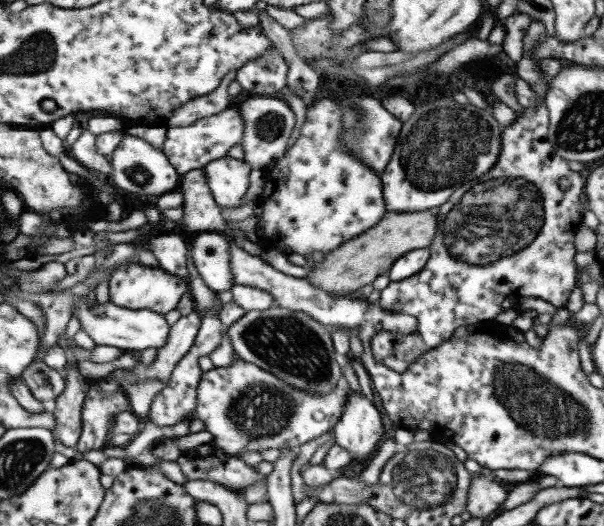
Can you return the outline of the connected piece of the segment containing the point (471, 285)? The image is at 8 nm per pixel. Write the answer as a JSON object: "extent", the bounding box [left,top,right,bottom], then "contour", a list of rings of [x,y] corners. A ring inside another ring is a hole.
{"extent":[373,19,586,373],"contour":[[[532,19],[529,28],[527,29],[524,38],[524,55],[519,62],[516,62],[516,73],[526,80],[531,87],[531,90],[536,94],[536,107],[529,107],[523,110],[522,115],[517,117],[515,122],[510,126],[505,127],[503,132],[503,148],[500,152],[499,162],[487,172],[485,176],[482,176],[481,180],[472,183],[467,187],[460,188],[458,192],[452,197],[449,203],[441,205],[438,210],[440,217],[440,229],[439,235],[432,244],[432,258],[428,262],[428,266],[420,272],[419,275],[415,275],[411,279],[402,280],[401,282],[392,282],[389,288],[382,291],[381,303],[385,308],[393,311],[407,312],[413,316],[416,316],[420,320],[420,329],[417,334],[399,334],[398,332],[387,332],[386,330],[380,332],[373,339],[373,348],[377,355],[378,361],[388,364],[392,369],[398,370],[400,373],[406,373],[409,367],[420,358],[421,355],[425,355],[437,347],[445,344],[448,340],[451,340],[456,333],[460,330],[460,327],[471,326],[481,321],[495,319],[497,315],[500,315],[506,310],[514,308],[515,304],[519,302],[519,298],[525,298],[525,296],[533,296],[533,298],[542,298],[547,302],[557,306],[558,308],[567,308],[567,301],[571,291],[579,286],[578,274],[580,272],[579,266],[575,263],[575,232],[582,223],[582,212],[585,209],[584,205],[584,186],[586,180],[583,179],[580,173],[571,170],[568,160],[561,158],[552,147],[552,144],[548,139],[548,124],[550,121],[549,111],[546,107],[546,94],[549,90],[549,82],[543,77],[543,72],[539,68],[539,60],[533,60],[529,56],[529,51],[533,49],[533,44],[536,44],[540,38],[544,38],[548,32],[543,21]],[[561,178],[567,178],[571,181],[571,186],[568,192],[561,191],[559,188],[559,181]]]}

